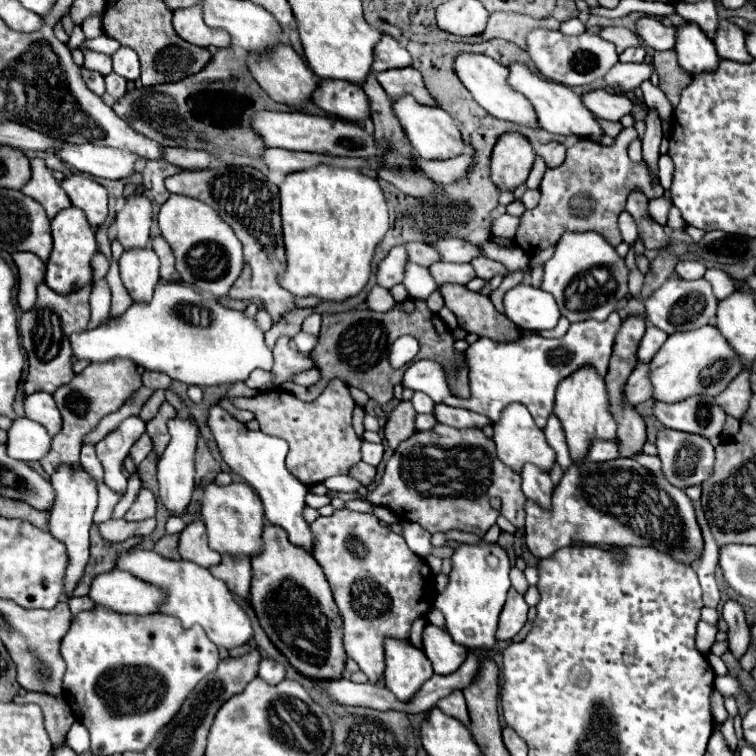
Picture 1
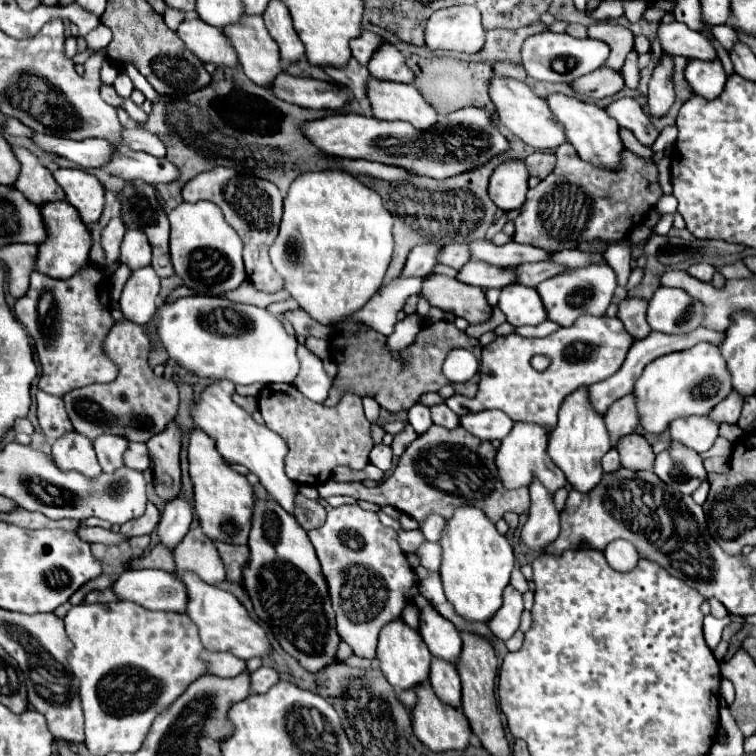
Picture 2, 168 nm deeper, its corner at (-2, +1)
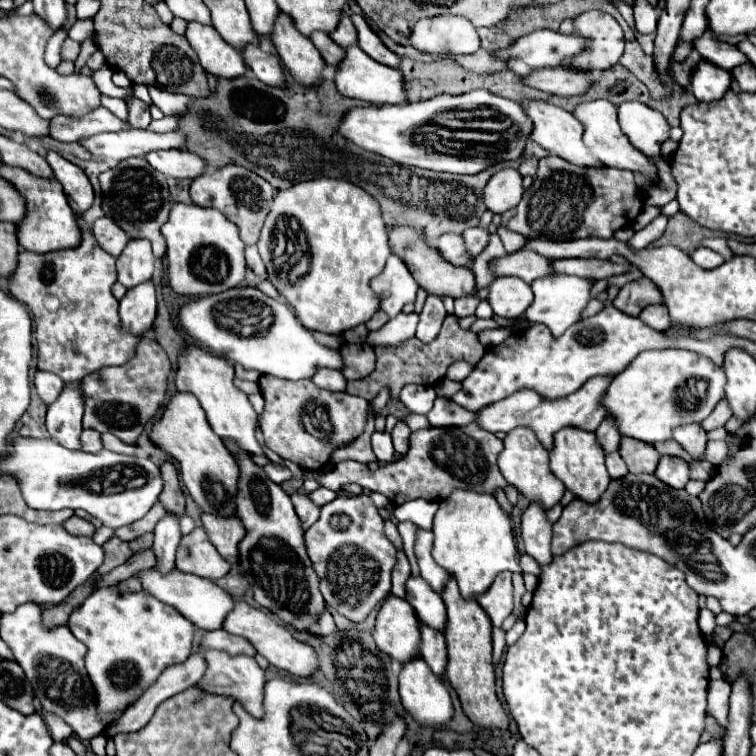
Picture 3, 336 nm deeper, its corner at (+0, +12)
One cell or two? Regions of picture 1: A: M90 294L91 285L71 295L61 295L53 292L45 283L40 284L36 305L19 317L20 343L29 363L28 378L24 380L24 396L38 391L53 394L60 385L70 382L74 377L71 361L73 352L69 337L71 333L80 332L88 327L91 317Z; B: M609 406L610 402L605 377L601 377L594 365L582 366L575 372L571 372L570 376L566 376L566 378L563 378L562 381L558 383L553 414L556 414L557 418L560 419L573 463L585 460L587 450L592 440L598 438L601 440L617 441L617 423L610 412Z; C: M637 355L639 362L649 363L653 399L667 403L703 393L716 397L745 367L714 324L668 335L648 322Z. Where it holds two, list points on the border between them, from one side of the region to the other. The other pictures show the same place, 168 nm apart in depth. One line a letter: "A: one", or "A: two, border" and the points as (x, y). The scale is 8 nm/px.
A: one
B: one
C: two, border (669, 335), (651, 357), (649, 363)

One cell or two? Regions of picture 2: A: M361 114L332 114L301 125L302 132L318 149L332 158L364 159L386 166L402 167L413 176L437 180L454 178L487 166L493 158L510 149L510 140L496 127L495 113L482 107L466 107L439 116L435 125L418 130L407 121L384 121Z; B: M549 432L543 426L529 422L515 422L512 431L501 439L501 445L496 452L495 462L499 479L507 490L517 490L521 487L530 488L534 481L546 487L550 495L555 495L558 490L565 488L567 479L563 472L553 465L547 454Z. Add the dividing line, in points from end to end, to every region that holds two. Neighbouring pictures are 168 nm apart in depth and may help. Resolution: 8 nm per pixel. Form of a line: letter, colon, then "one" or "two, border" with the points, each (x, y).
A: one
B: one

